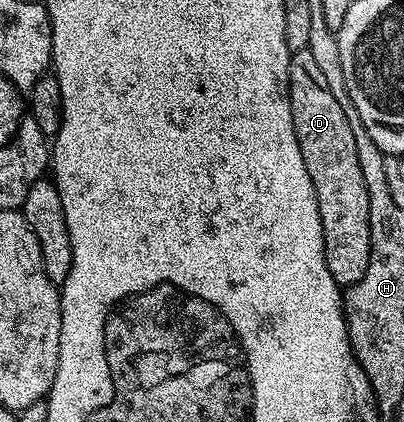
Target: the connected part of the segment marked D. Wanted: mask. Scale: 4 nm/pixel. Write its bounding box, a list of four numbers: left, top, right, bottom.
[290,48,368,287]

